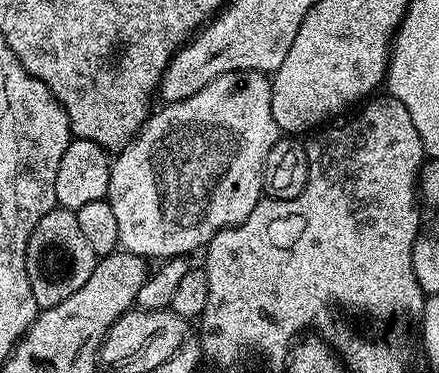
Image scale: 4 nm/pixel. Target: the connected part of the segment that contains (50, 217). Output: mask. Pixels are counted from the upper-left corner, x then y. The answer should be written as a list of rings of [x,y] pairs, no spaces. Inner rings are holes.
[[[57,208],[46,212],[42,220],[34,224],[26,245],[26,276],[30,276],[30,288],[34,291],[37,307],[54,308],[62,304],[66,296],[74,296],[74,292],[90,280],[90,272],[94,272],[97,261],[94,248],[90,248],[80,231],[75,210]]]

